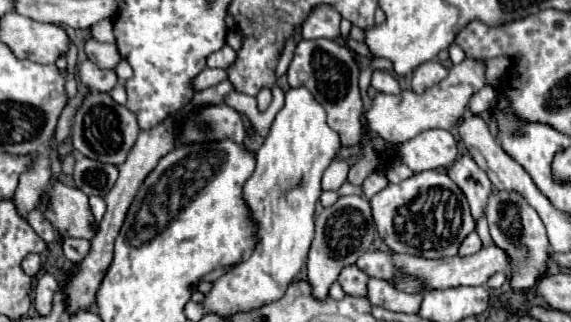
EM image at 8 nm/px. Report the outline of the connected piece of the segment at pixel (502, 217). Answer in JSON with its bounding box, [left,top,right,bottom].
[486,191,550,291]

